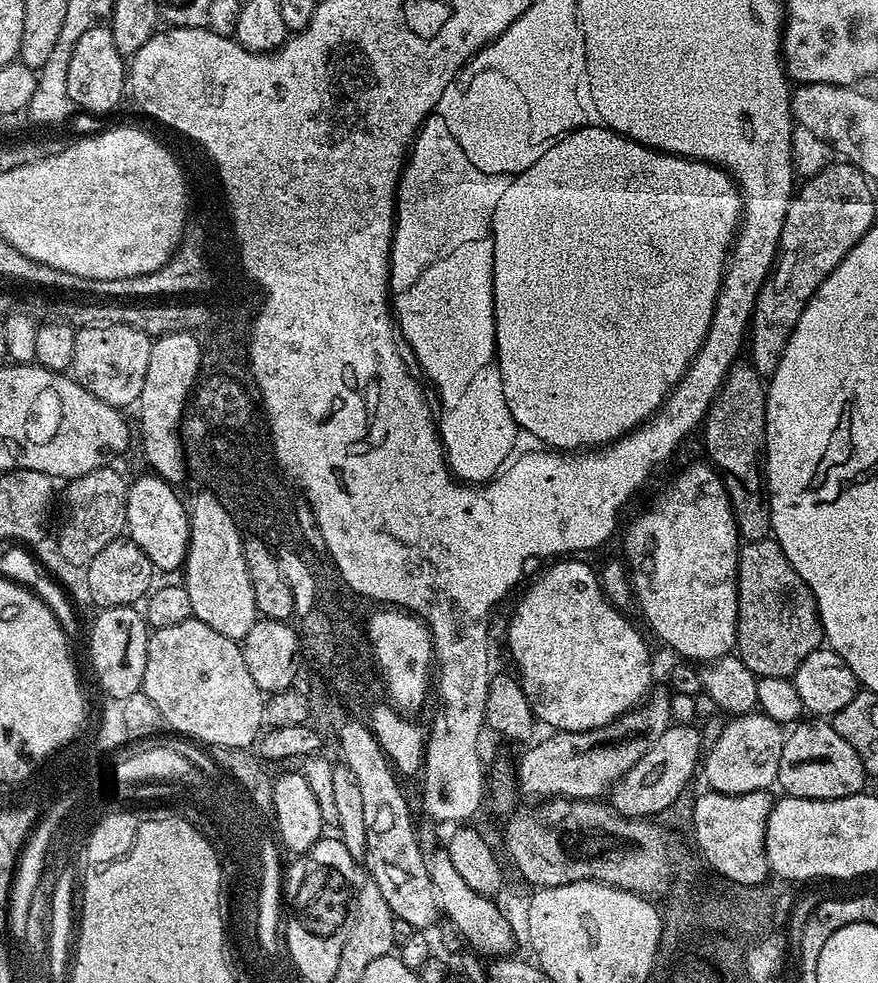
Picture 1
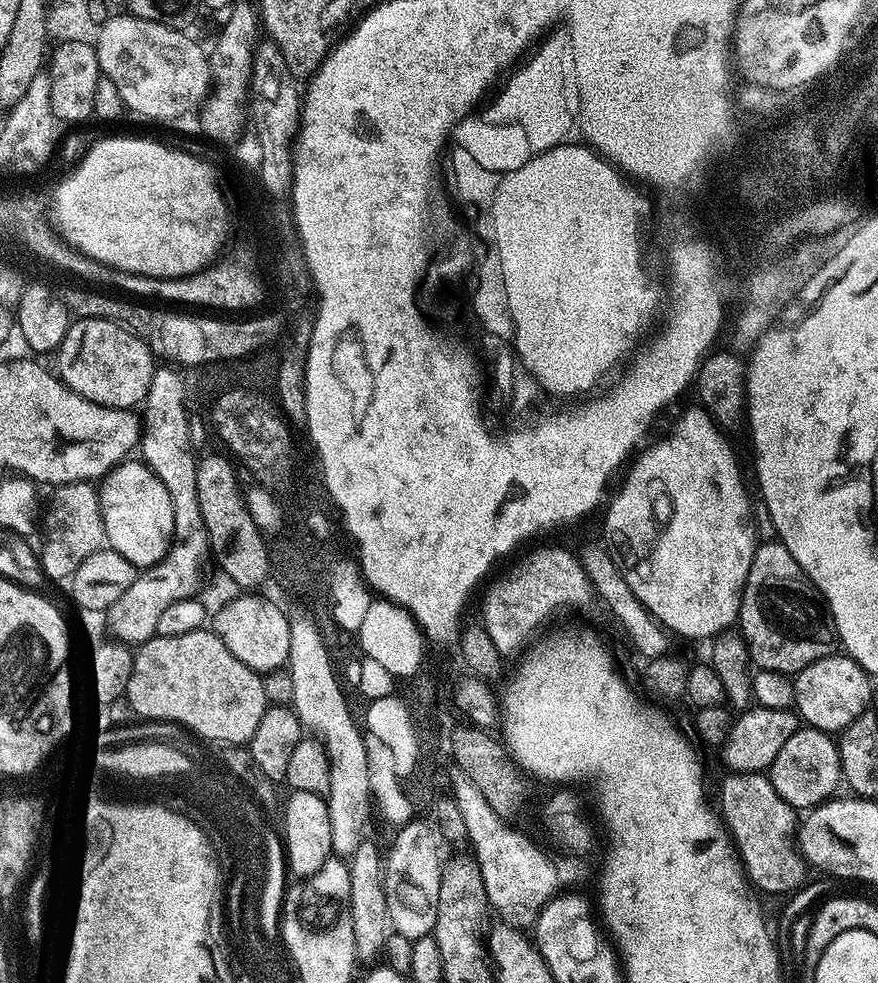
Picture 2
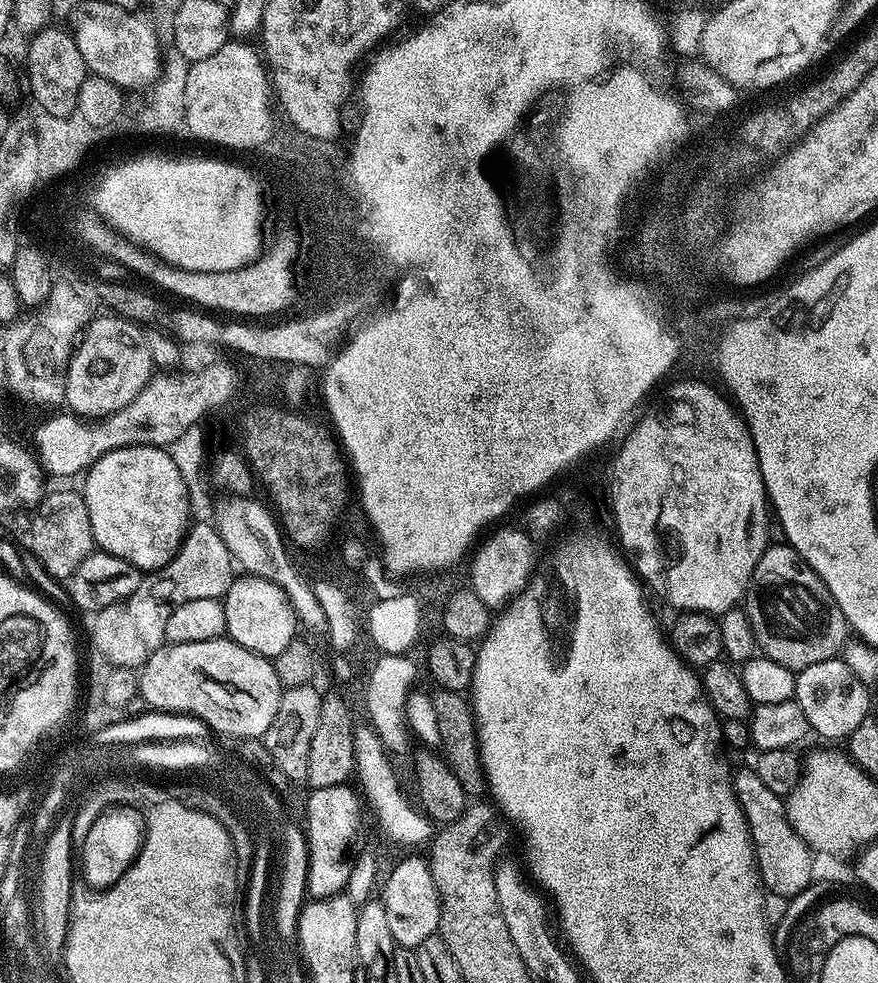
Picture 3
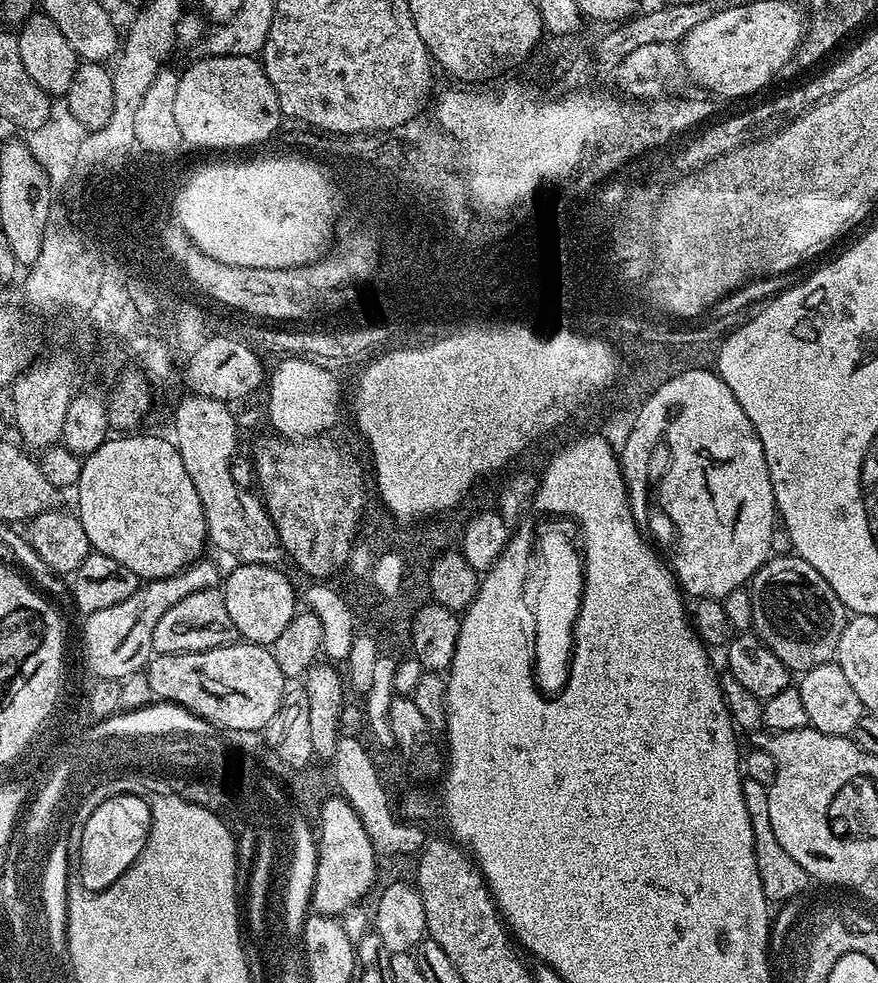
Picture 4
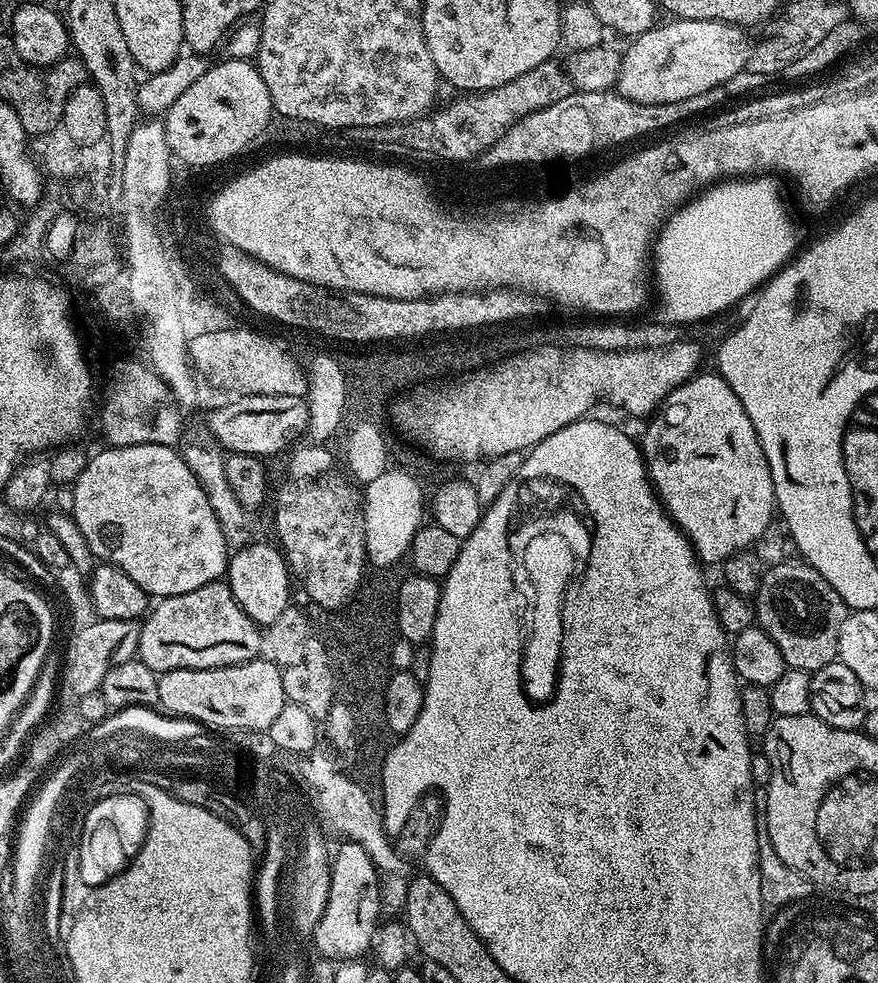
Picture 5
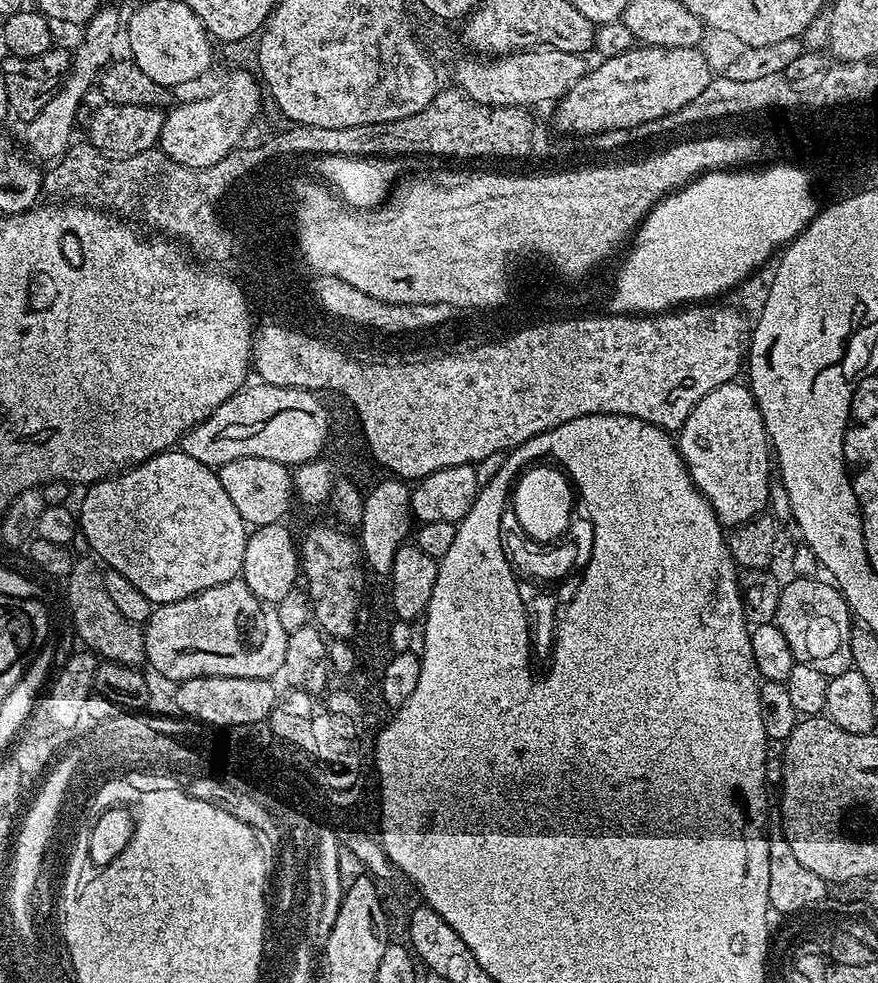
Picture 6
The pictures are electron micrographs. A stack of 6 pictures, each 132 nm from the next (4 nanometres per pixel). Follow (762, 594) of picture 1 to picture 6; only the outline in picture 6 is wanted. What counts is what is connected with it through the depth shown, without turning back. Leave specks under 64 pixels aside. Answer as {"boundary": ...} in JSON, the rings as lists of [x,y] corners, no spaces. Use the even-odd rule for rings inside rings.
{"boundary":[[[792,578],[789,584],[785,583],[778,602],[778,613],[781,617],[789,616],[796,623],[796,637],[793,635],[790,640],[793,653],[800,655],[801,652],[804,655],[801,657],[812,664],[814,670],[822,670],[824,676],[831,678],[853,667],[854,620],[844,600],[844,593],[835,583],[820,579]]]}

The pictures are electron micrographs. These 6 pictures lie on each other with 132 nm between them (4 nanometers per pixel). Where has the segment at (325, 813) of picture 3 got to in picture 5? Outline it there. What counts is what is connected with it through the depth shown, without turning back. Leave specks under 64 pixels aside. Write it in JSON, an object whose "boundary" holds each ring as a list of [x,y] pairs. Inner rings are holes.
{"boundary":[[[344,842],[340,850],[331,857],[331,878],[327,887],[326,899],[322,904],[316,922],[314,948],[324,956],[329,956],[332,962],[350,960],[353,952],[340,952],[338,934],[344,940],[356,938],[356,957],[360,958],[373,947],[374,938],[371,935],[372,922],[376,914],[376,889],[378,889],[379,873],[376,872],[371,858],[362,845],[355,842]]]}

